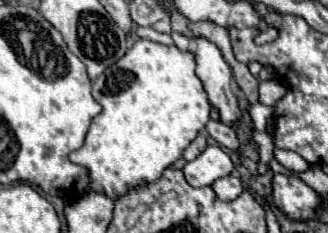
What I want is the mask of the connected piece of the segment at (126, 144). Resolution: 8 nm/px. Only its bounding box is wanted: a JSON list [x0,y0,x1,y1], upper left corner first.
[69,39,209,201]

